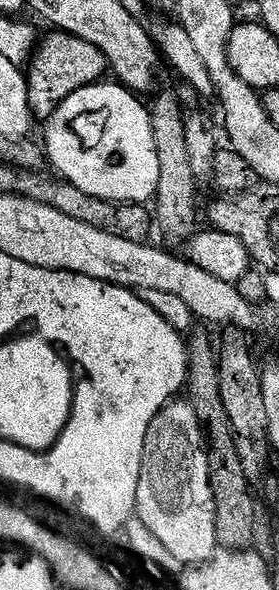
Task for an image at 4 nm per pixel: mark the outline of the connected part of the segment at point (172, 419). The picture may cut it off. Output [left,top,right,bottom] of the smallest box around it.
[135,399,217,567]

